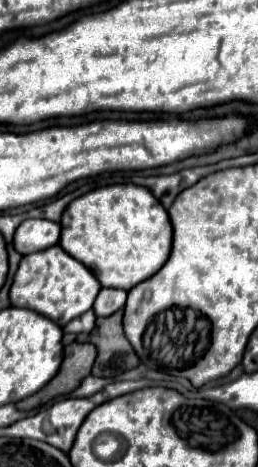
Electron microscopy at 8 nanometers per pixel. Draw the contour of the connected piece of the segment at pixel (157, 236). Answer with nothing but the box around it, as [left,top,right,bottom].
[59,183,171,291]

